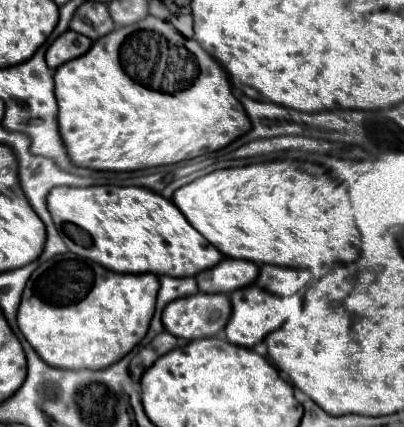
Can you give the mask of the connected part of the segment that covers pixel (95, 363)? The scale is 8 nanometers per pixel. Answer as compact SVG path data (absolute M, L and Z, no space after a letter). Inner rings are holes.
M102 273L90 293L74 305L50 305L28 285L18 307L18 327L34 351L52 367L104 369L134 349L148 331L154 315L158 277L154 273Z

